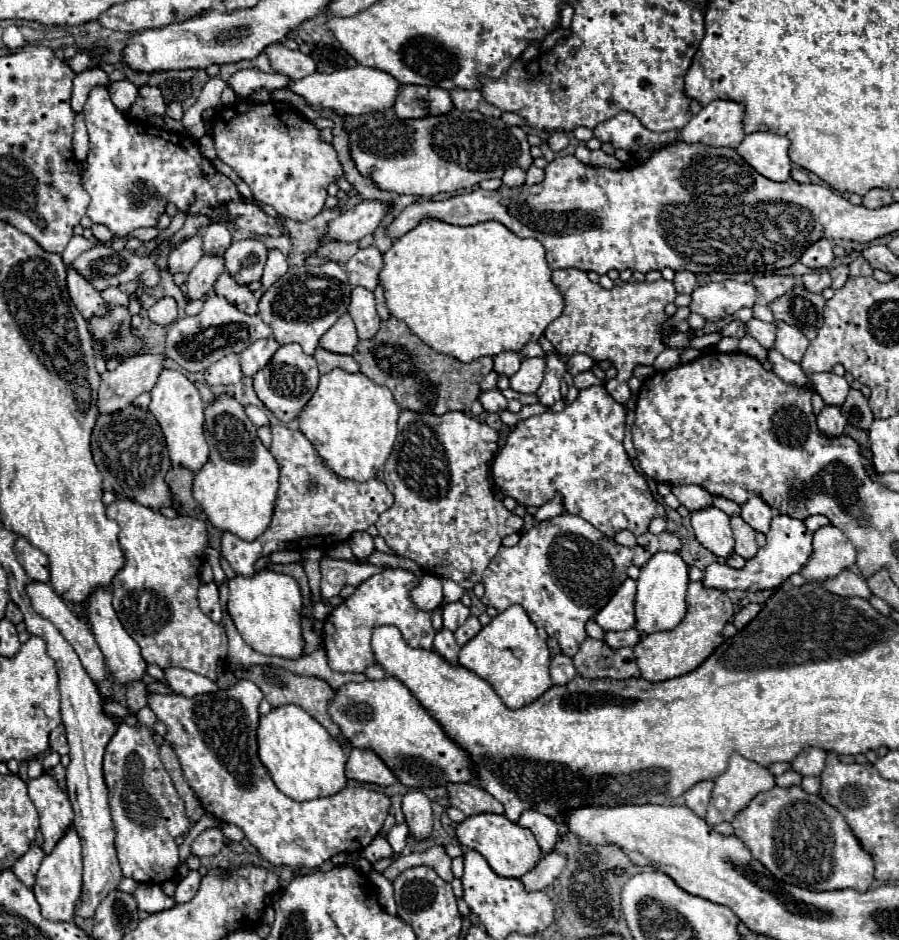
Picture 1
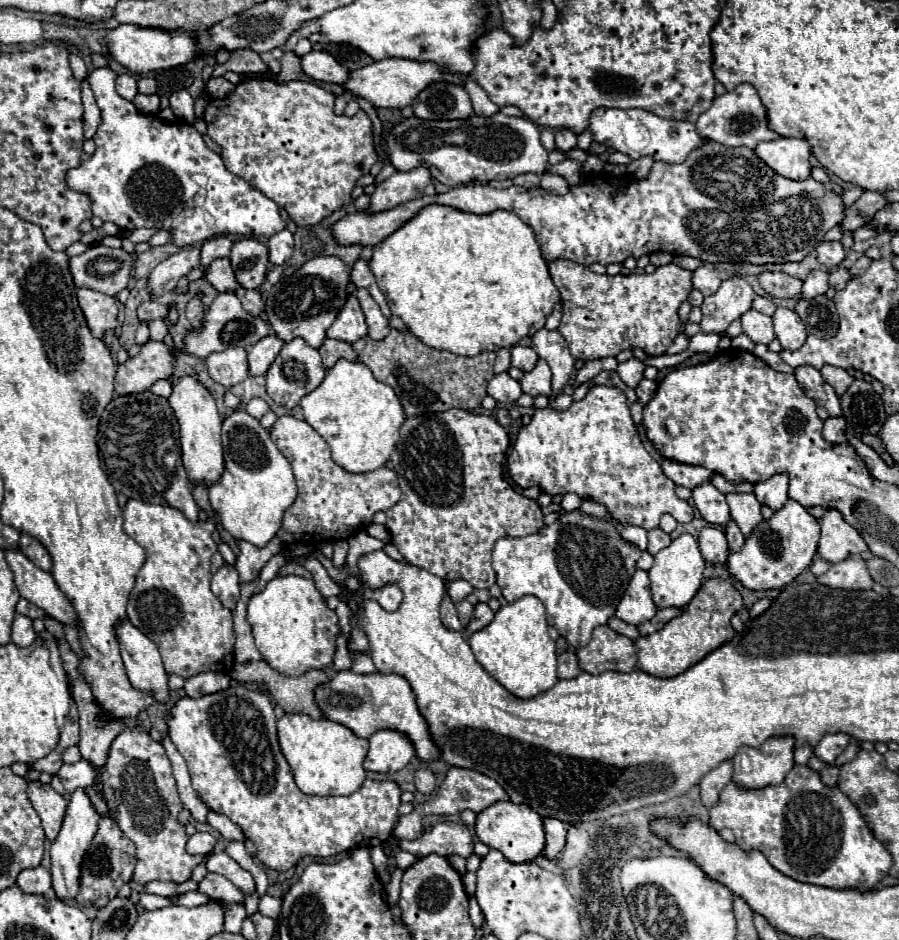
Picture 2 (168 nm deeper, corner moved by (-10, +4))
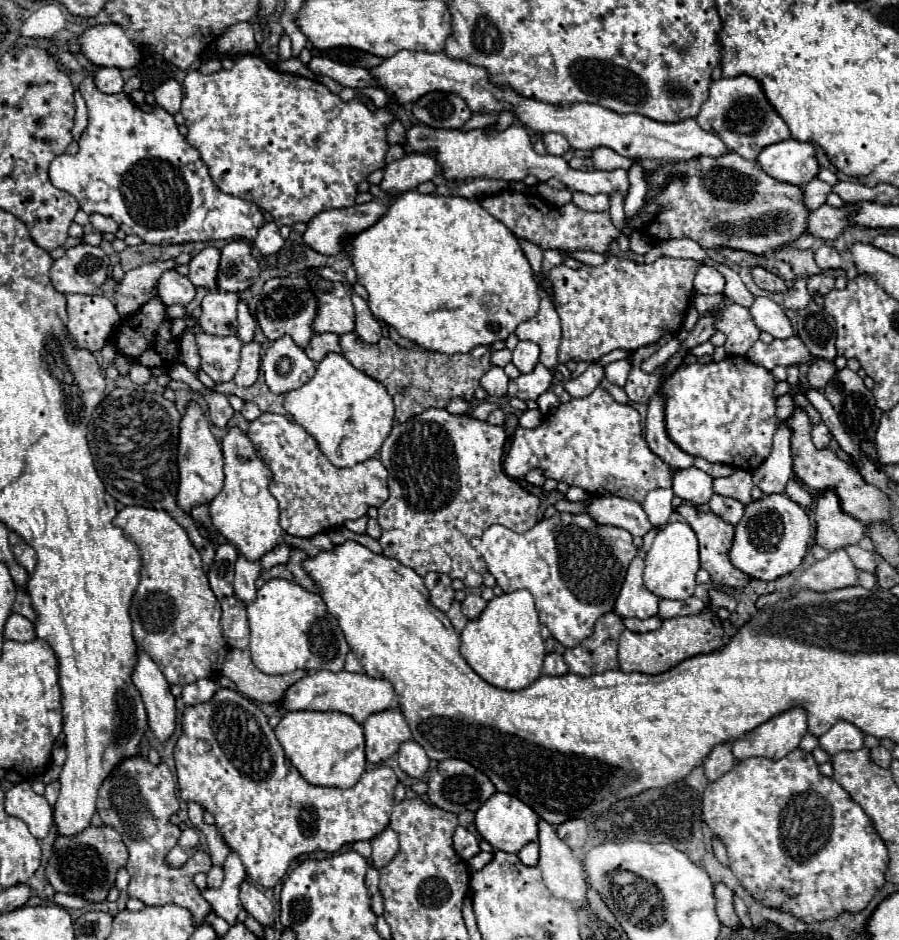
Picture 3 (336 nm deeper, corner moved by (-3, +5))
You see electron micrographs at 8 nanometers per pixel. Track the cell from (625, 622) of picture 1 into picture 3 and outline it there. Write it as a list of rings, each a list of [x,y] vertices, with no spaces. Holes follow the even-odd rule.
[[[635,557],[627,569],[625,583],[621,587],[621,593],[615,601],[615,613],[619,617],[637,617],[637,619],[647,619],[657,615],[657,603],[659,599],[645,589],[643,585],[643,557]]]

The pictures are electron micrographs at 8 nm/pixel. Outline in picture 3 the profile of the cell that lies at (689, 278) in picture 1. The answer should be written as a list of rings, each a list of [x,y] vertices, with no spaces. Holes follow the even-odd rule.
[[[699,265],[699,271],[695,275],[695,291],[701,295],[715,295],[715,293],[723,293],[725,287],[725,279],[723,275],[707,265]]]

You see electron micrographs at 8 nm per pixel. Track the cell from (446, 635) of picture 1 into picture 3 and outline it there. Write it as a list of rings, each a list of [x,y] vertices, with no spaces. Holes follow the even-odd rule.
[[[427,573],[423,577],[423,581],[425,581],[425,587],[429,589],[431,603],[439,611],[447,613],[451,603],[453,603],[453,595],[455,595],[455,591],[451,587],[451,579],[447,575],[443,575],[443,573]]]

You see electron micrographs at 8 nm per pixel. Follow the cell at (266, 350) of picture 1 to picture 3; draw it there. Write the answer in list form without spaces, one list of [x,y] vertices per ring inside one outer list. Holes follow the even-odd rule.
[[[257,341],[245,343],[241,349],[241,365],[233,381],[241,387],[253,385],[259,373],[259,363],[261,363],[261,343]]]

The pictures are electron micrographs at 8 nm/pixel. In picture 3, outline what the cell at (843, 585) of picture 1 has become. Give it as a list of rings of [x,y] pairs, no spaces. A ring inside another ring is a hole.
[[[839,549],[829,553],[827,559],[815,561],[811,567],[807,567],[797,579],[797,585],[789,591],[789,595],[799,589],[833,591],[851,585],[857,585],[857,567],[851,563],[845,549]]]

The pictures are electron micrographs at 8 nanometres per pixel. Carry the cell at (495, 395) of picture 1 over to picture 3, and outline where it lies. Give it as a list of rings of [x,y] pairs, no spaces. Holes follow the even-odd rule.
[[[491,367],[491,369],[481,377],[481,387],[483,387],[491,397],[505,397],[505,395],[507,395],[507,385],[509,385],[509,377],[503,373],[501,367]]]

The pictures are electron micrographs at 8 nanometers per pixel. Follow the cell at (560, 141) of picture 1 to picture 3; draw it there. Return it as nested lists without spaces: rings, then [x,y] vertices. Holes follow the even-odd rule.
[[[547,133],[543,135],[543,143],[549,155],[565,155],[569,151],[569,143],[563,135],[559,133]]]

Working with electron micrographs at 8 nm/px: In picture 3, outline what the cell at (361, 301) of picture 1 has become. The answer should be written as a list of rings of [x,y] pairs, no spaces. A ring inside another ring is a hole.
[[[353,293],[353,307],[355,307],[355,333],[365,343],[377,343],[381,339],[381,325],[369,311],[367,301]]]

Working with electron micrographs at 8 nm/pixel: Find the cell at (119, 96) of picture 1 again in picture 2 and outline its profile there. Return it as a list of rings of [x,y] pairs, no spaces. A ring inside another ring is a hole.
[[[122,74],[122,76],[116,76],[116,90],[122,98],[126,100],[134,100],[134,96],[138,94],[138,84],[136,84],[136,78],[132,74]]]

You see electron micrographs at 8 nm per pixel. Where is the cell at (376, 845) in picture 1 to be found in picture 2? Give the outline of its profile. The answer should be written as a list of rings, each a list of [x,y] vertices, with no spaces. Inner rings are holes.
[[[442,822],[430,832],[424,832],[416,840],[400,840],[402,848],[412,852],[416,858],[428,856],[432,852],[440,856],[462,856],[468,858],[474,852],[474,840],[464,824]]]

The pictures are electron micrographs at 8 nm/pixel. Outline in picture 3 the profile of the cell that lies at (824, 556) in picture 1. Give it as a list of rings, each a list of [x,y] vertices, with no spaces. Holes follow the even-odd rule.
[[[827,491],[823,497],[819,497],[815,507],[815,523],[815,541],[827,551],[855,545],[863,539],[865,533],[865,527],[857,519],[841,511],[839,499],[833,491]]]

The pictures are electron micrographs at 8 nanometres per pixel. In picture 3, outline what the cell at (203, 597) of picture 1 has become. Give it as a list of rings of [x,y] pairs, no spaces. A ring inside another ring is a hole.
[[[221,545],[215,553],[215,561],[209,567],[209,583],[217,599],[233,595],[233,565],[237,559],[237,549],[233,545]]]

